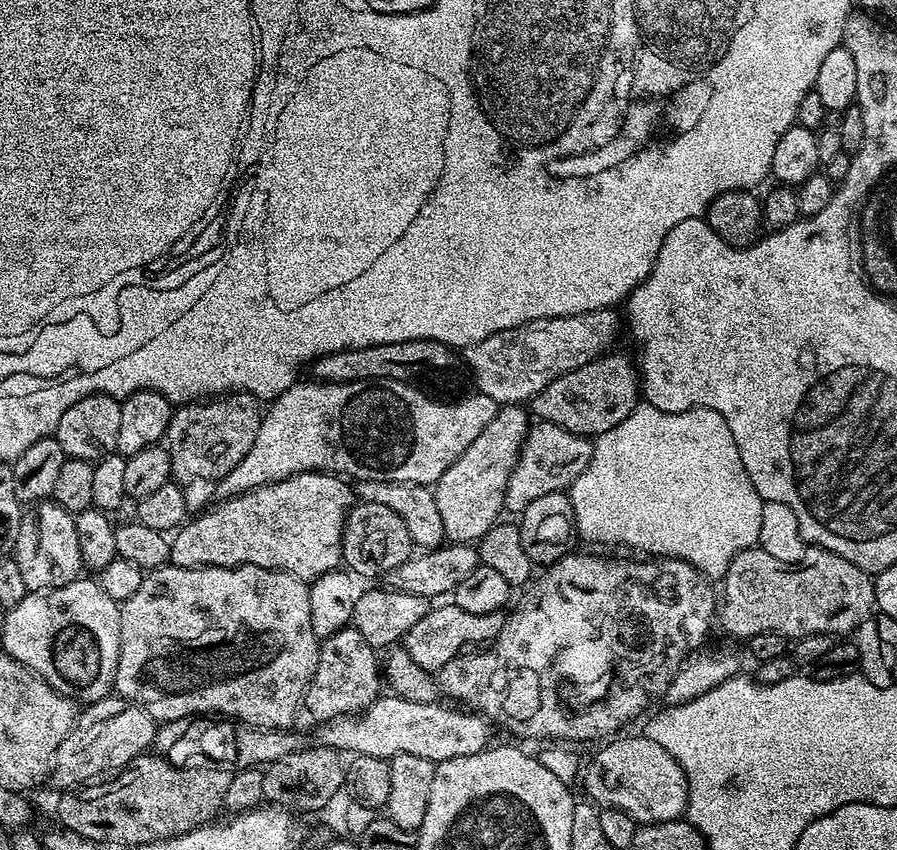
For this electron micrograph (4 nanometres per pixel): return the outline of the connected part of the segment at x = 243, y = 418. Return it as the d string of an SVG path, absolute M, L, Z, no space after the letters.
M249 392L221 394L181 404L173 411L166 435L166 449L172 463L171 475L177 481L212 480L218 482L254 447L262 419L262 404Z

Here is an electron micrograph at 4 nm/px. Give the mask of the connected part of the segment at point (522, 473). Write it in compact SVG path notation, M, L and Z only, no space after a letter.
M541 420L533 423L528 430L528 437L520 451L518 462L508 479L504 491L504 507L510 513L523 514L530 502L538 502L543 496L555 497L556 492L571 489L578 479L590 466L593 441L586 436L579 436L570 430L562 430L562 426L554 426Z

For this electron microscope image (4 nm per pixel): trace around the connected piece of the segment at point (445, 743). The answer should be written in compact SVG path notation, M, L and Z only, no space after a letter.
M386 694L361 713L340 715L338 718L317 723L312 732L313 740L291 729L257 728L255 725L239 725L236 728L236 764L241 768L268 766L276 759L298 750L305 750L316 743L344 754L358 752L364 758L392 759L396 754L420 756L439 764L454 758L481 755L490 734L489 723L481 715L441 704L407 701L396 695Z

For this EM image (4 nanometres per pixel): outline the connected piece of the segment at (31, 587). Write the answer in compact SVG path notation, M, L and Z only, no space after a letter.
M36 502L32 508L20 517L20 529L16 535L14 561L18 574L29 593L51 592L74 582L81 575L80 568L85 567L80 529L76 516L68 512L63 505L55 502Z

